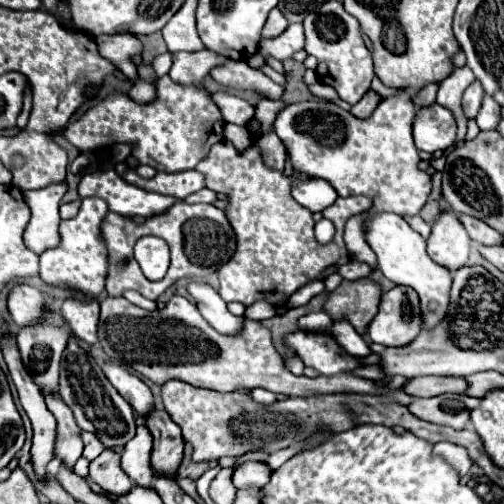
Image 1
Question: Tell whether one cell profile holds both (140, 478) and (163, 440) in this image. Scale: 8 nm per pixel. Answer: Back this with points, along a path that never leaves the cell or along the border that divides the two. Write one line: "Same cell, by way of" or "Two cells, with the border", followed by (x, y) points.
Two cells, with the border (146, 424), (146, 427), (148, 427), (149, 432), (152, 434), (153, 437), (153, 449), (151, 452), (150, 461), (151, 468), (153, 469), (155, 478)

